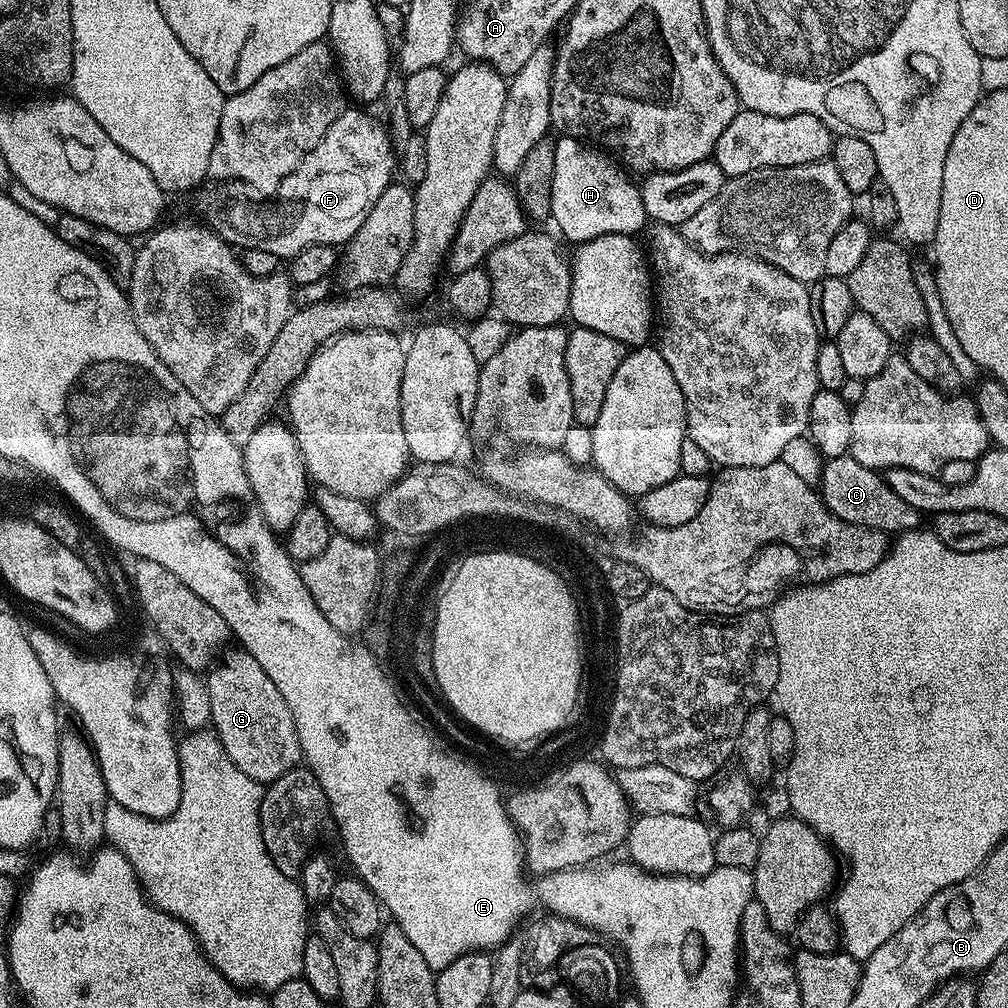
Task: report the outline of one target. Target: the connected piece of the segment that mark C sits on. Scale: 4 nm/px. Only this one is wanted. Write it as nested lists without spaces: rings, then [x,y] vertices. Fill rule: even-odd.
[[[850,455],[823,461],[818,491],[826,507],[846,522],[854,522],[858,526],[889,534],[903,534],[921,527],[921,512],[914,506],[902,502],[898,494],[890,491],[879,471],[854,462]]]

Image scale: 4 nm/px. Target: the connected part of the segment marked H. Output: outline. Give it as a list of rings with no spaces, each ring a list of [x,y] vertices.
[[[566,135],[559,139],[554,143],[551,214],[551,219],[556,220],[560,227],[559,235],[565,241],[583,242],[606,234],[635,237],[636,232],[643,233],[648,215],[642,206],[637,181],[632,181],[633,177],[611,155],[589,146],[585,141]]]

